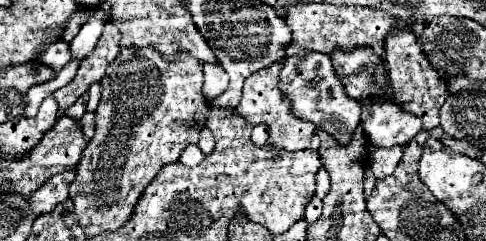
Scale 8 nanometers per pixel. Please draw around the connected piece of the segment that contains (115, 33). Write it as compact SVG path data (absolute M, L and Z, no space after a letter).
M108 21L104 23L104 33L98 41L98 47L80 63L76 77L66 87L54 93L60 107L60 115L64 115L64 109L70 107L82 93L86 93L92 83L104 77L106 67L116 59L118 53L120 53L120 31Z

